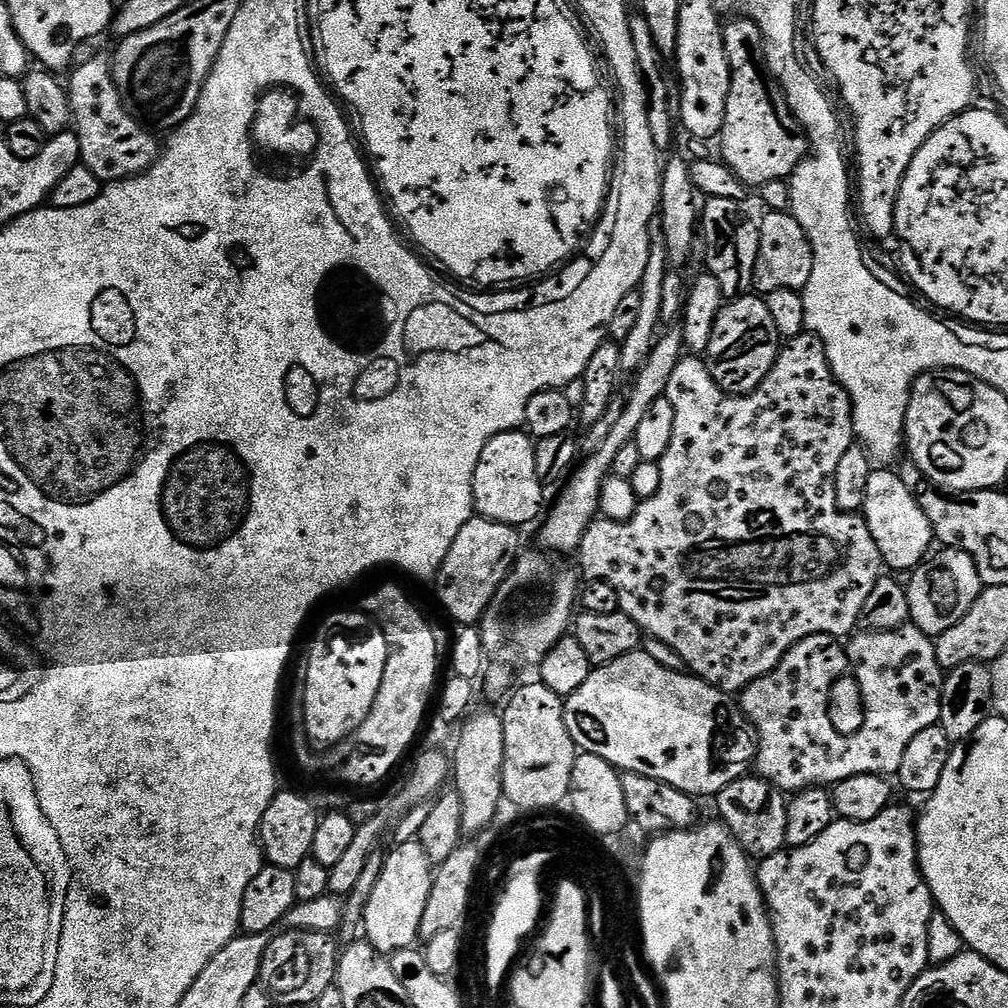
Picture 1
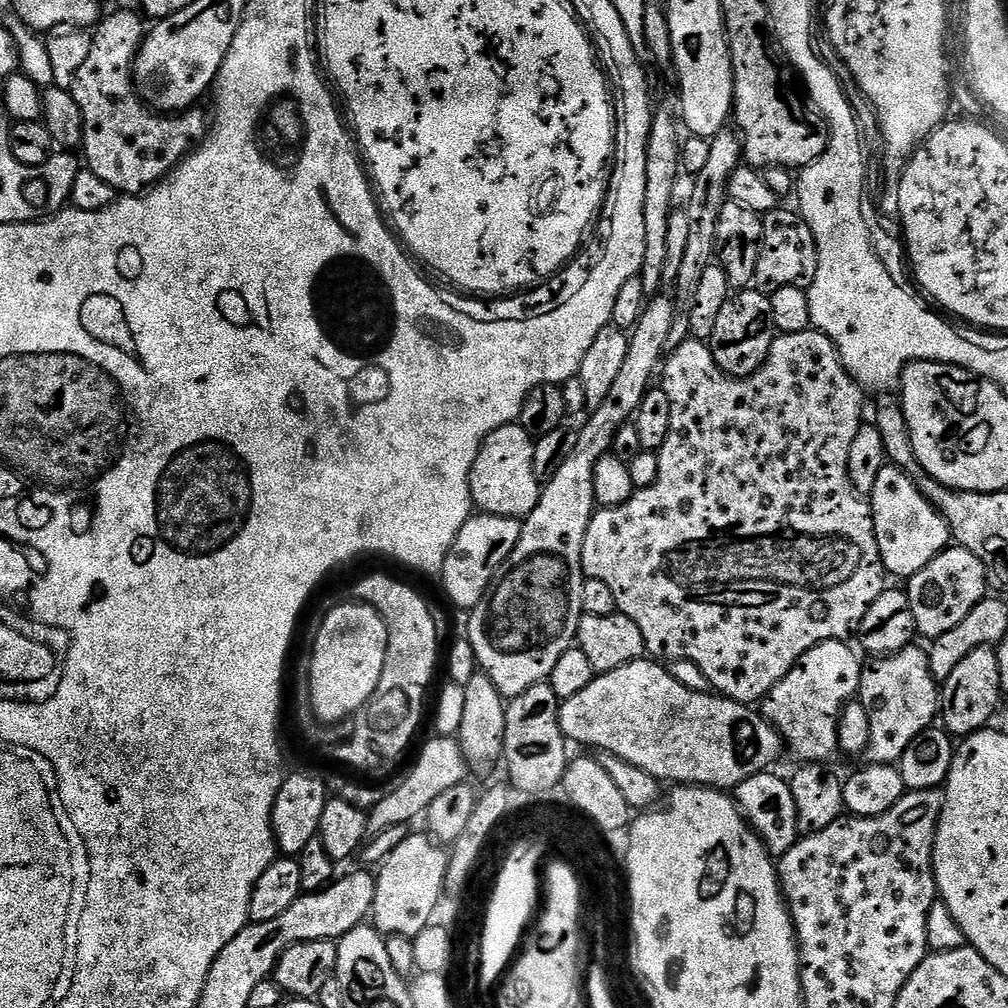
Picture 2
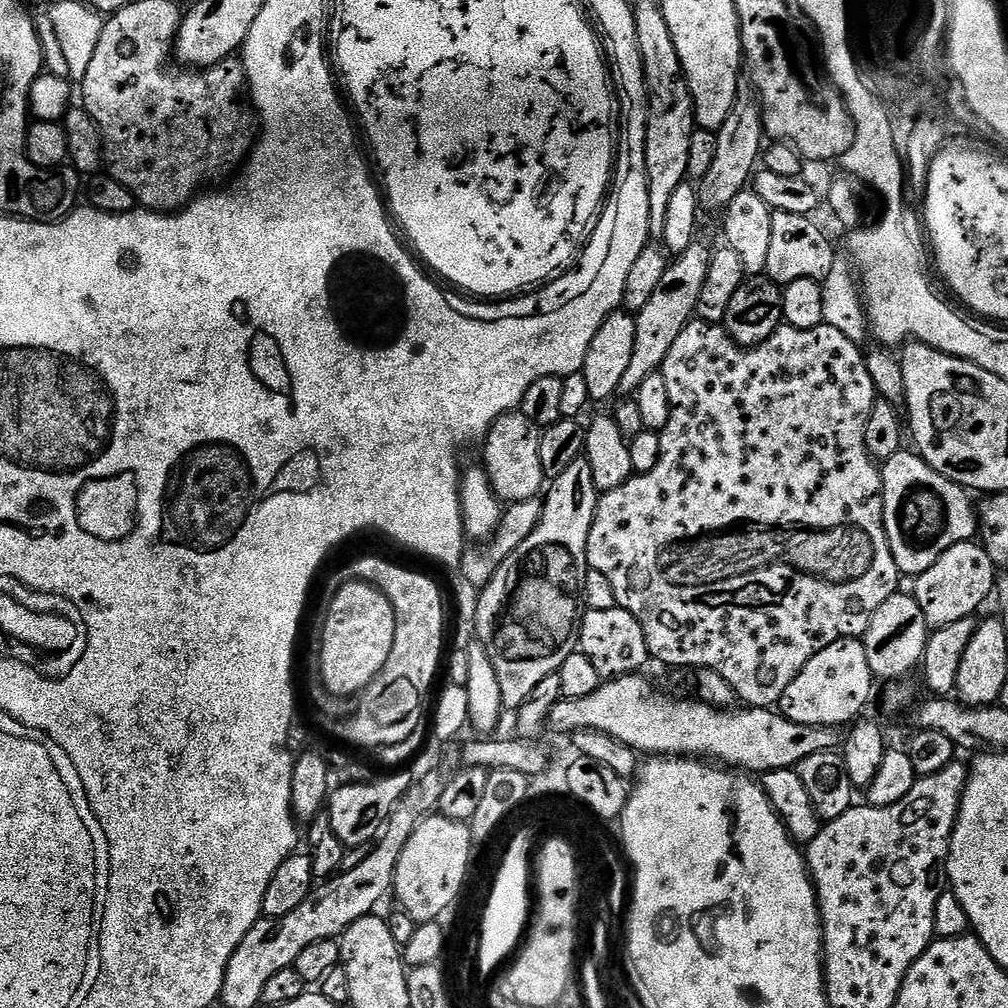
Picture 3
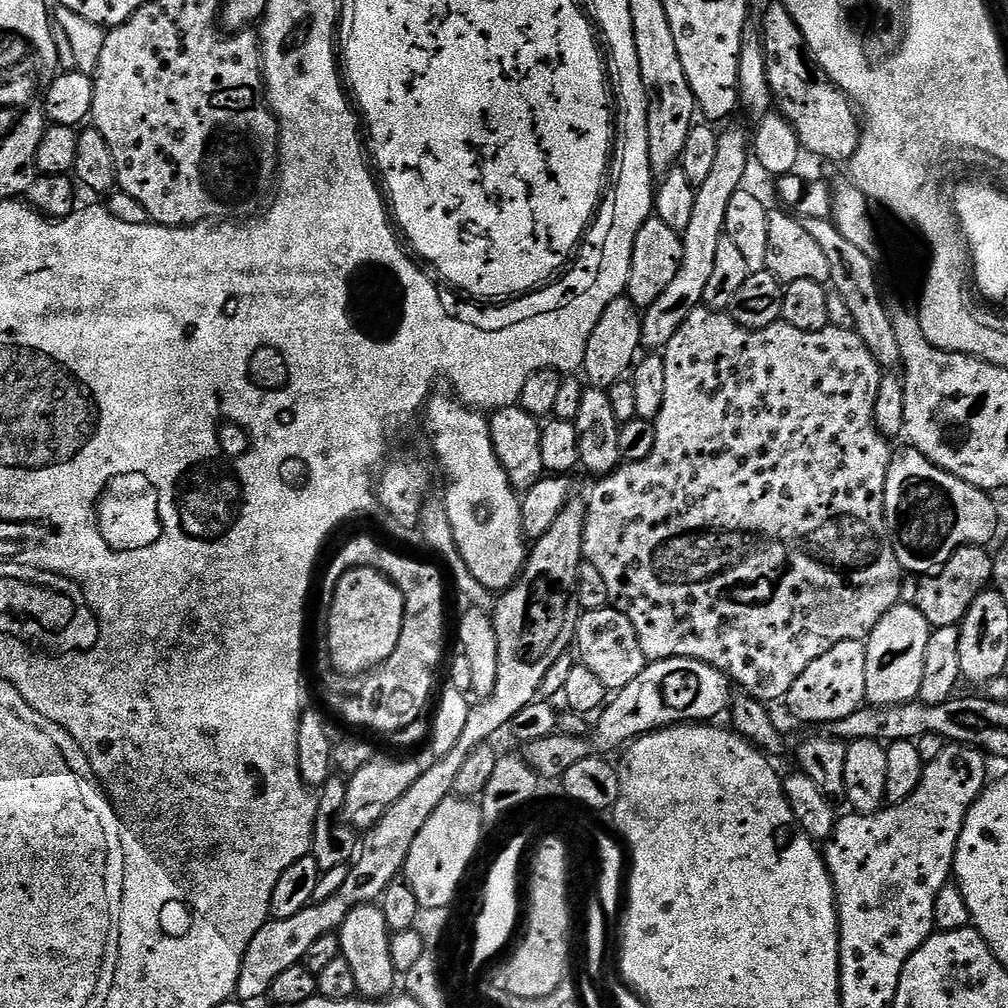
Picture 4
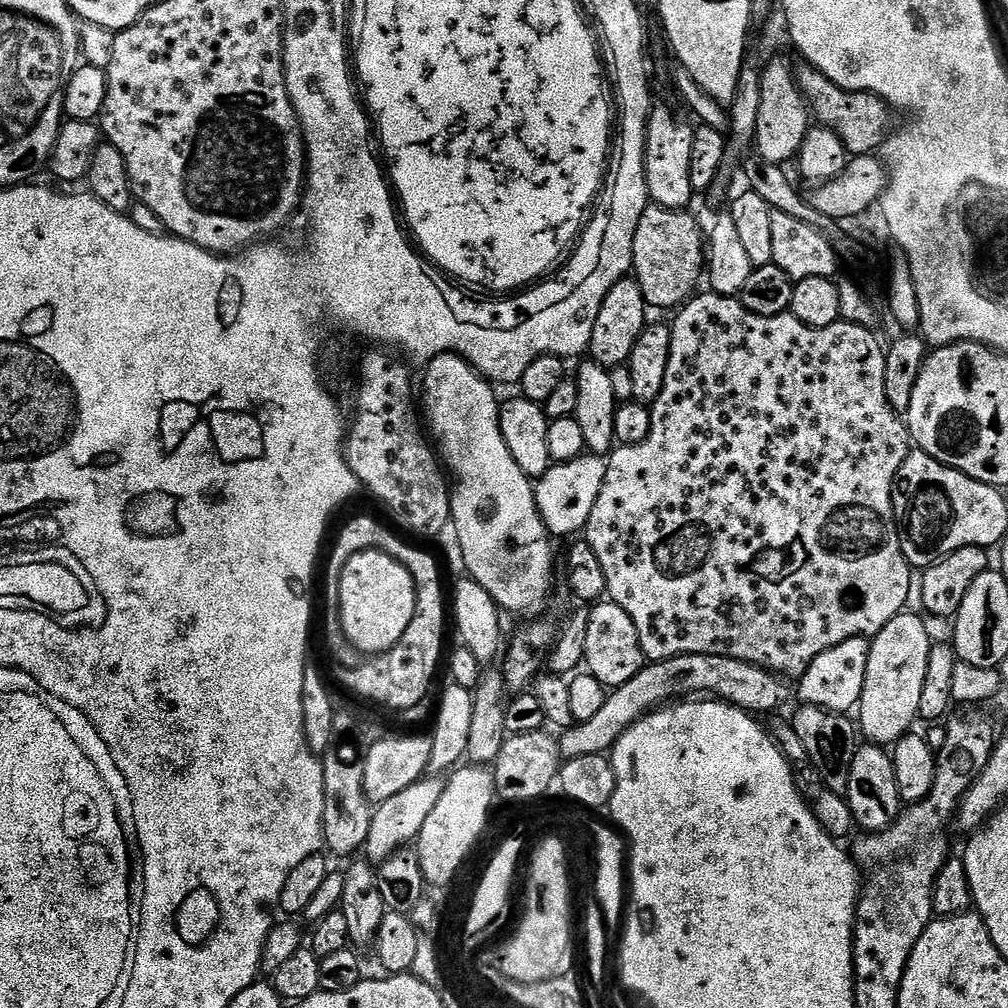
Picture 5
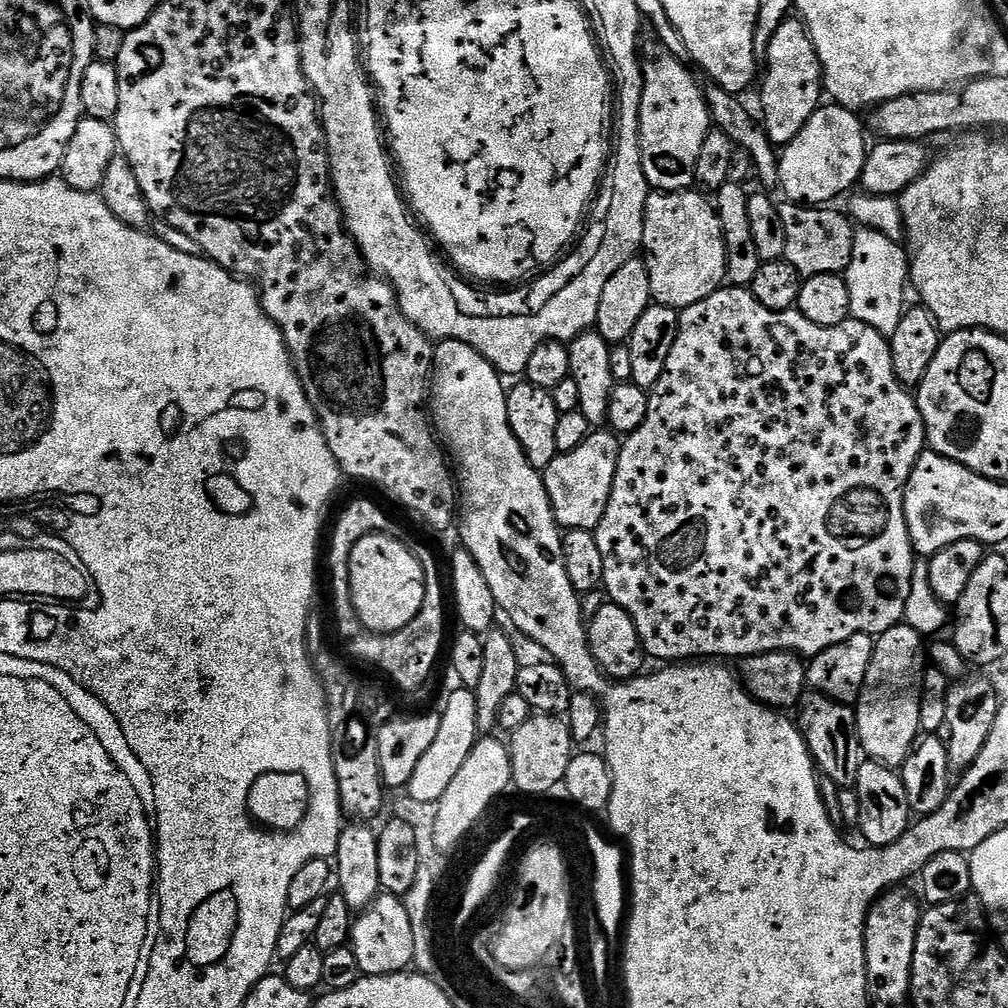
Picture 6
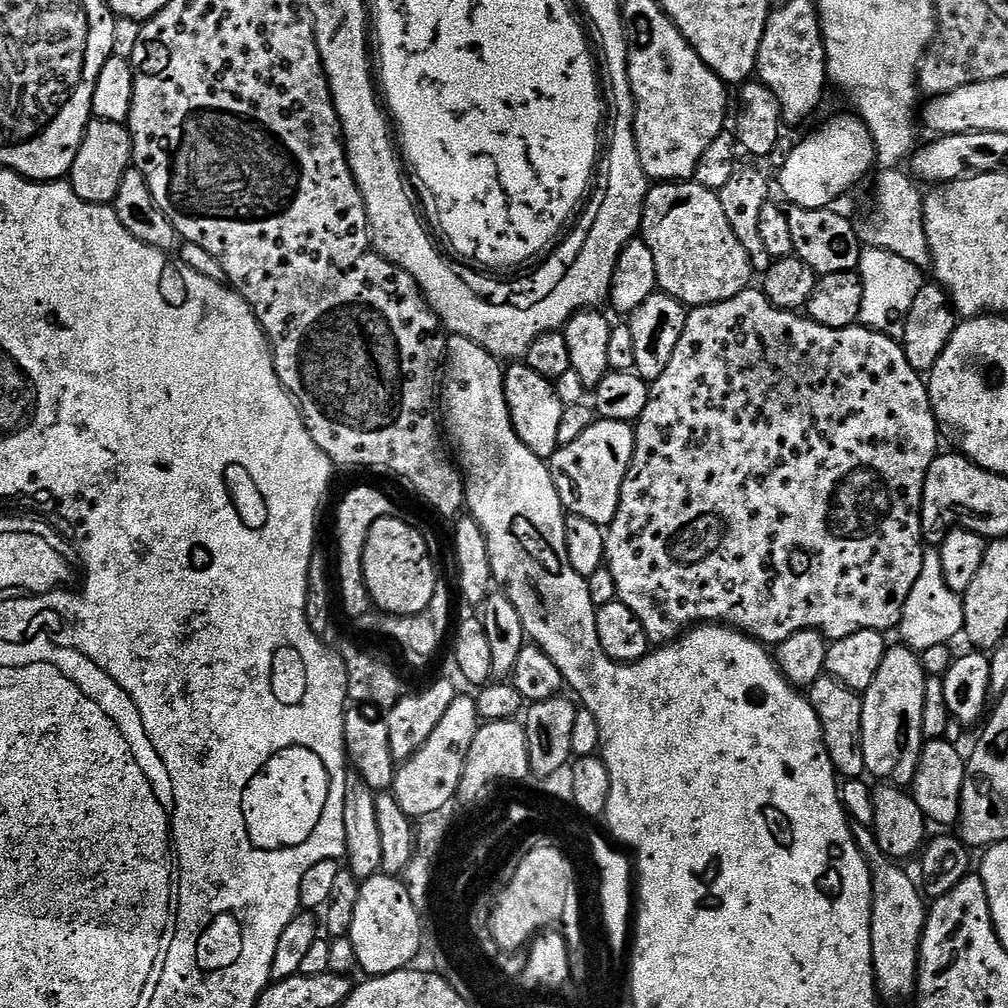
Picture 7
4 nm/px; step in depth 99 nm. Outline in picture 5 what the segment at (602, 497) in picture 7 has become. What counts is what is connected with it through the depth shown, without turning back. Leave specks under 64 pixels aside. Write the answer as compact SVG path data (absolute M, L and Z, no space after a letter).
M585 454L570 462L553 464L546 474L535 481L536 505L538 514L546 526L549 536L572 536L583 533L586 522L590 522L590 513L598 494L602 494L602 482L606 482L606 460L602 456Z

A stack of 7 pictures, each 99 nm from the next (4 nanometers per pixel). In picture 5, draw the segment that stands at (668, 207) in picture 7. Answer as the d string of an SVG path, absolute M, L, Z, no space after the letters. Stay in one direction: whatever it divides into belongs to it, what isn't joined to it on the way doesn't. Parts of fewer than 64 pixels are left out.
M649 203L638 222L638 230L634 230L632 272L638 286L642 286L642 298L649 309L679 309L702 284L706 272L706 232L690 213Z

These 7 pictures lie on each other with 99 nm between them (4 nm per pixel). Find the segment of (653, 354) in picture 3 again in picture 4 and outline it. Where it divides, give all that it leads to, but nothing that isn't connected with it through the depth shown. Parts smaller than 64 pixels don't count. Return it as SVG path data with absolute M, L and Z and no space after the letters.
M729 123L729 128L721 127L718 132L718 154L714 161L714 170L710 170L706 182L696 188L694 210L690 217L690 226L682 234L682 266L678 266L678 274L666 286L664 293L650 307L642 312L641 345L648 350L662 350L678 334L678 326L690 318L695 308L704 303L706 286L710 283L710 273L714 270L714 261L718 259L718 242L726 238L724 223L726 222L726 206L730 206L730 198L741 191L744 175L750 164L750 132L740 124Z

